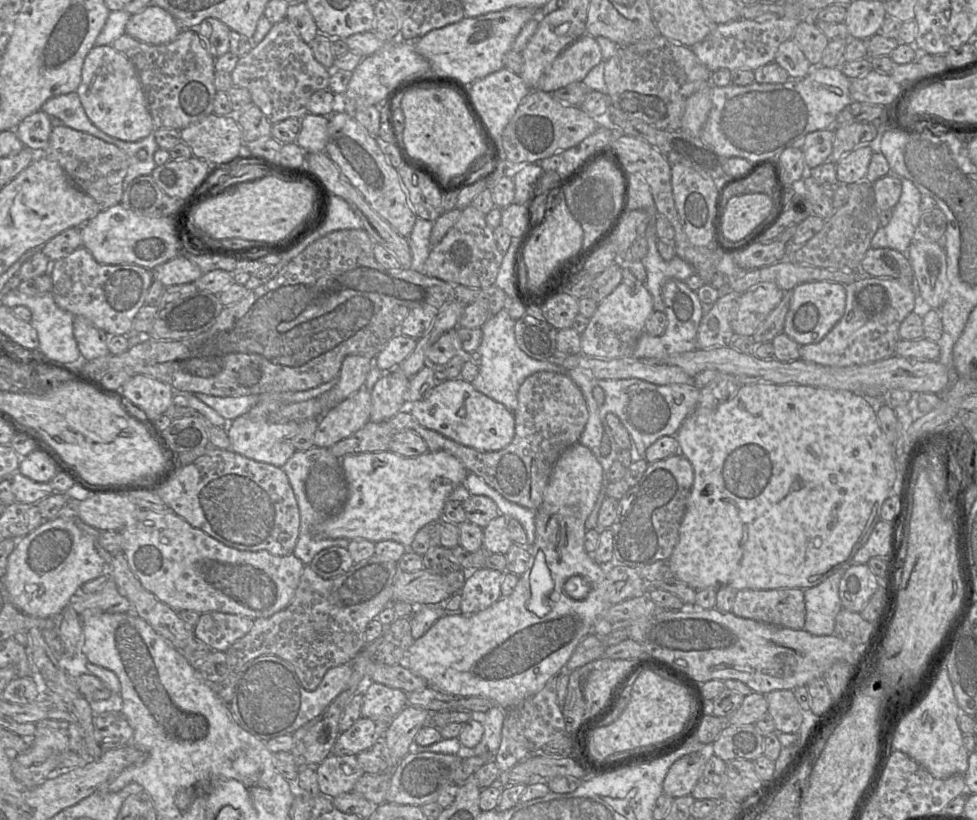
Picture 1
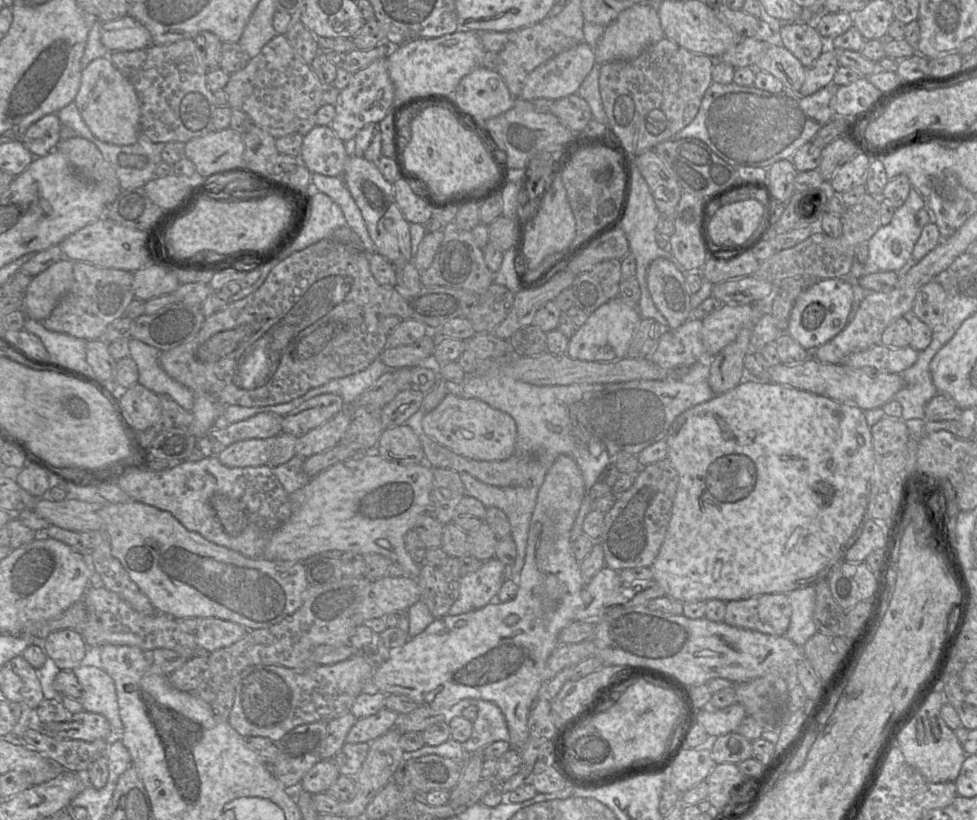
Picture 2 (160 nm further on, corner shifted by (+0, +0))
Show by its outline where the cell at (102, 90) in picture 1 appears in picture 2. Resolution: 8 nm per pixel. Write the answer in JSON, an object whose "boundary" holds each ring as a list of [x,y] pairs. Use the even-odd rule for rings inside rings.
{"boundary":[[[109,56],[96,58],[83,68],[75,104],[92,134],[101,141],[127,146],[136,143],[141,136],[141,109],[137,93]]]}

